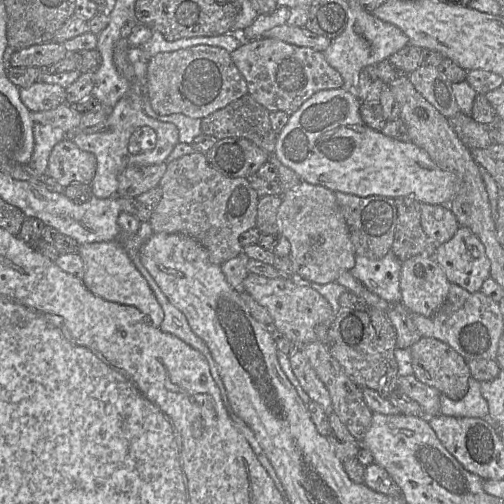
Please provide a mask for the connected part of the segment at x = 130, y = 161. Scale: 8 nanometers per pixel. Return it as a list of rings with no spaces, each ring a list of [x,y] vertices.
[[[141,49],[132,50],[135,80],[127,94],[117,102],[110,112],[106,128],[93,134],[77,134],[71,139],[81,150],[90,152],[96,157],[97,170],[91,188],[93,195],[100,199],[117,196],[118,175],[125,168],[163,163],[179,143],[179,132],[174,124],[160,122],[145,114],[142,87],[146,83],[149,61],[140,58]]]

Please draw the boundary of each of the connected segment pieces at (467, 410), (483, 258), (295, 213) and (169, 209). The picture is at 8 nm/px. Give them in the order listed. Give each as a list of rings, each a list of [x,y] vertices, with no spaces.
[[[469,378],[468,392],[458,401],[440,395],[440,414],[452,417],[488,418],[488,403],[481,394],[481,383]]]
[[[459,226],[449,241],[437,247],[434,258],[448,281],[468,292],[480,291],[483,282],[490,277],[490,261],[485,248],[465,226]]]
[[[302,181],[298,187],[284,192],[277,212],[278,233],[290,242],[289,259],[298,280],[317,284],[335,282],[345,271],[355,265],[355,251],[348,226],[337,204],[335,192],[321,185]]]
[[[194,151],[171,161],[167,165],[159,186],[162,190],[162,198],[149,220],[153,233],[178,233],[189,236],[206,248],[209,260],[213,264],[220,266],[243,252],[239,241],[240,236],[256,227],[257,208],[260,200],[248,178],[226,177],[210,166],[205,153]]]

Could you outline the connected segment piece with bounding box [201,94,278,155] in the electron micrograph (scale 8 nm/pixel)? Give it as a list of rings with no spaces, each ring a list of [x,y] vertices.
[[[246,94],[226,107],[201,119],[202,134],[216,140],[245,138],[274,155],[277,133],[272,129],[270,113]]]

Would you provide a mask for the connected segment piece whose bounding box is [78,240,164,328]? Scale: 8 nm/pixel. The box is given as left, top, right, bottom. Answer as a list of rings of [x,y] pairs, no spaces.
[[[119,240],[80,245],[78,254],[84,263],[82,281],[92,294],[105,301],[134,307],[144,315],[151,326],[161,327],[164,311]]]

